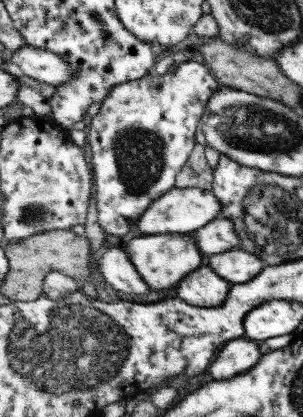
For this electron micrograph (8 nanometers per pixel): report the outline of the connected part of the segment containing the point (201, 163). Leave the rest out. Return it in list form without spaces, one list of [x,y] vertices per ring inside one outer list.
[[[198,144],[190,155],[190,161],[179,172],[177,187],[201,187],[212,190],[214,186],[214,168],[205,159],[205,144]]]

